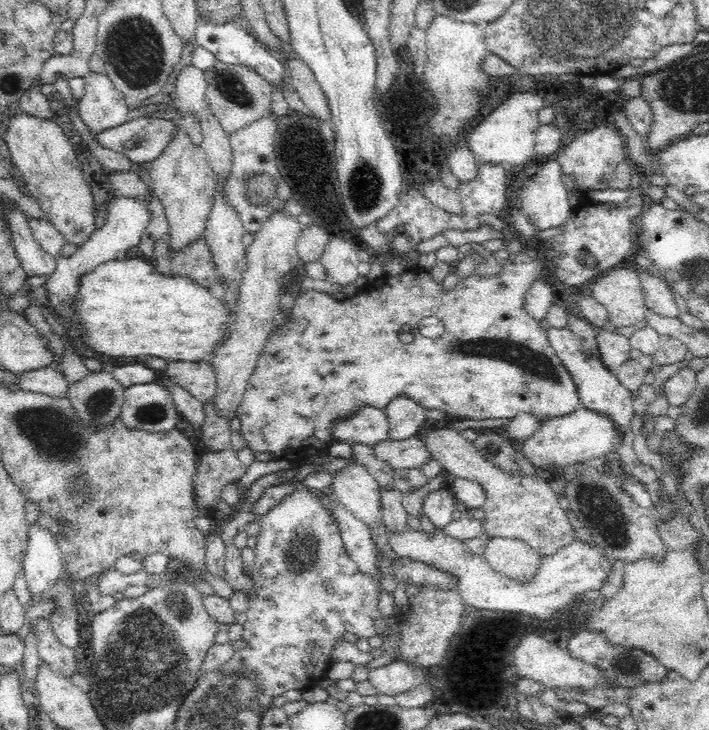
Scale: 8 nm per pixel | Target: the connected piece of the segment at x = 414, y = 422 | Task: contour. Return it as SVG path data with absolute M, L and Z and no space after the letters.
M400 393L383 410L389 420L389 438L401 441L414 436L426 422L426 409L412 397Z

